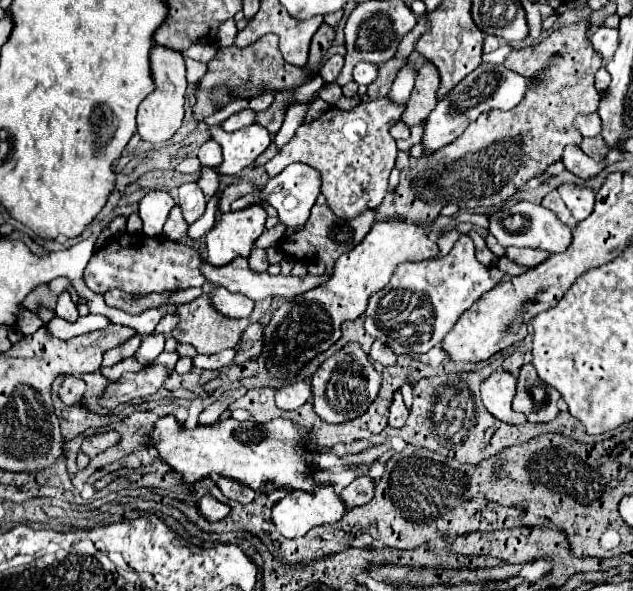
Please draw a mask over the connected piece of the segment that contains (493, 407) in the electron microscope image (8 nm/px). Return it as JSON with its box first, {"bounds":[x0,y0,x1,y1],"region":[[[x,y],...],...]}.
{"bounds":[481,368,527,424],"region":[[[497,368],[489,378],[481,382],[481,400],[485,408],[499,420],[507,424],[523,424],[527,420],[525,414],[515,412],[511,402],[515,396],[515,386],[517,386],[517,376]]]}

